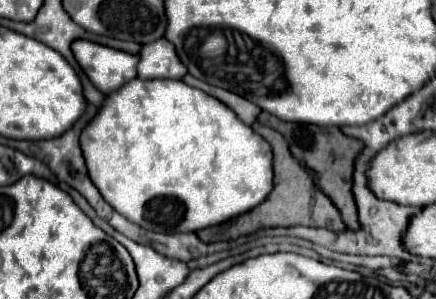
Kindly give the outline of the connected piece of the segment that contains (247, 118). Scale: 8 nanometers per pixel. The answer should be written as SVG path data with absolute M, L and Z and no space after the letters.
M184 75L182 81L188 83L190 87L202 89L204 93L220 99L224 105L228 105L228 107L236 113L236 117L238 117L240 121L244 121L244 123L248 123L248 125L252 125L252 123L256 121L258 113L260 113L260 109L258 109L254 103L248 103L246 99L240 99L240 95L234 95L234 93L224 91L224 89L220 89L220 87L212 87L212 85L208 85L208 83L200 81L200 79L194 79L192 75Z

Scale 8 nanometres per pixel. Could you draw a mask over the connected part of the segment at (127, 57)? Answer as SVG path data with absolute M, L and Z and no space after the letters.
M76 39L72 43L72 53L92 85L104 95L120 89L124 83L136 77L138 55L84 39Z

